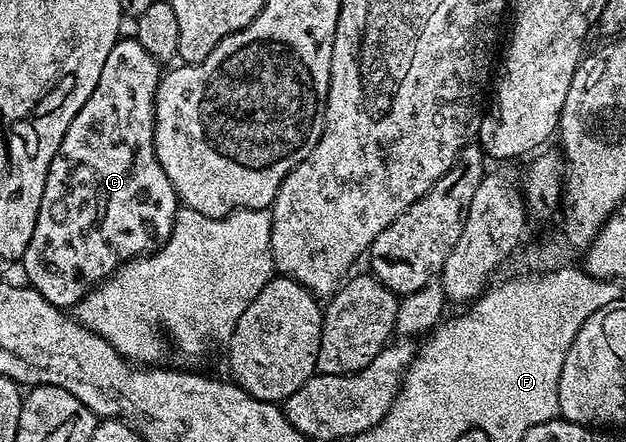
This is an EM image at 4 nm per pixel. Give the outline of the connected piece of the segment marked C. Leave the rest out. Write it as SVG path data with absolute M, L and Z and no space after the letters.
M119 39L108 51L108 63L104 63L104 71L100 71L100 83L96 83L96 91L88 95L88 103L80 107L76 119L64 131L64 139L58 148L58 154L52 159L48 167L48 179L44 183L44 199L42 209L38 212L38 222L36 231L32 231L32 243L28 243L28 251L24 251L20 268L26 272L25 280L31 289L44 295L48 303L58 306L59 309L66 311L71 307L77 306L78 302L94 288L100 281L111 277L118 270L118 266L124 261L130 261L133 257L143 256L163 245L168 239L168 235L174 226L174 220L180 208L178 192L172 187L164 167L156 159L156 147L154 146L154 96L158 90L158 79L160 76L160 63L136 39Z

